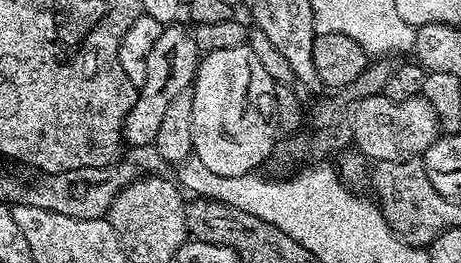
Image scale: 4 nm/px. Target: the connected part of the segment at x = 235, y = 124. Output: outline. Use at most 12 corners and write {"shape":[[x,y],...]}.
{"shape":[[246,45],[199,60],[192,153],[261,170],[276,149],[276,82]]}

